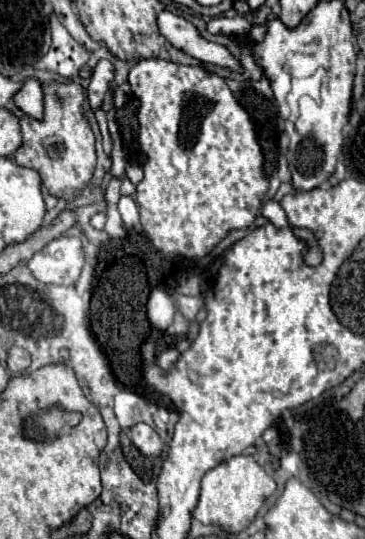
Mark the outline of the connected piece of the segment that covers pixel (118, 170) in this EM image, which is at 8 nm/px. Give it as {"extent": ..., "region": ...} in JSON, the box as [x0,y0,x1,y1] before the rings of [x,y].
{"extent":[107,97,127,177],"region":[[[112,97],[111,100],[111,108],[110,111],[107,113],[107,121],[108,121],[108,128],[112,139],[112,166],[110,168],[110,173],[112,177],[122,177],[125,173],[125,167],[127,165],[127,156],[124,152],[124,146],[122,143],[122,139],[118,132],[118,126],[115,122],[115,113],[116,108],[114,106],[114,100]]]}

